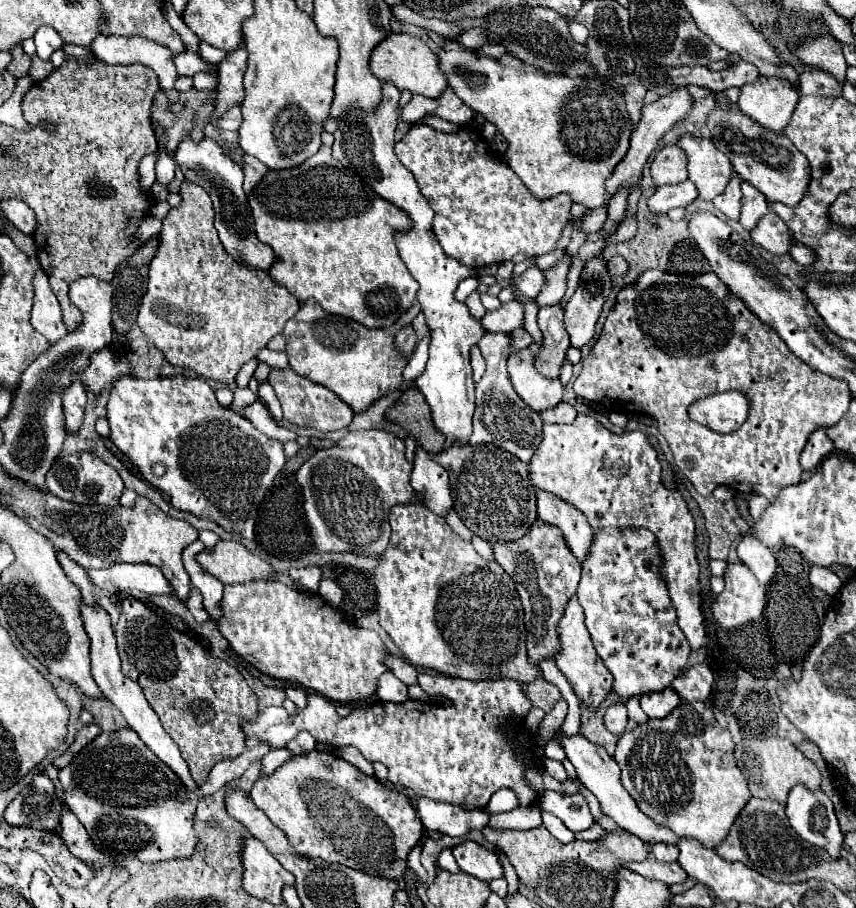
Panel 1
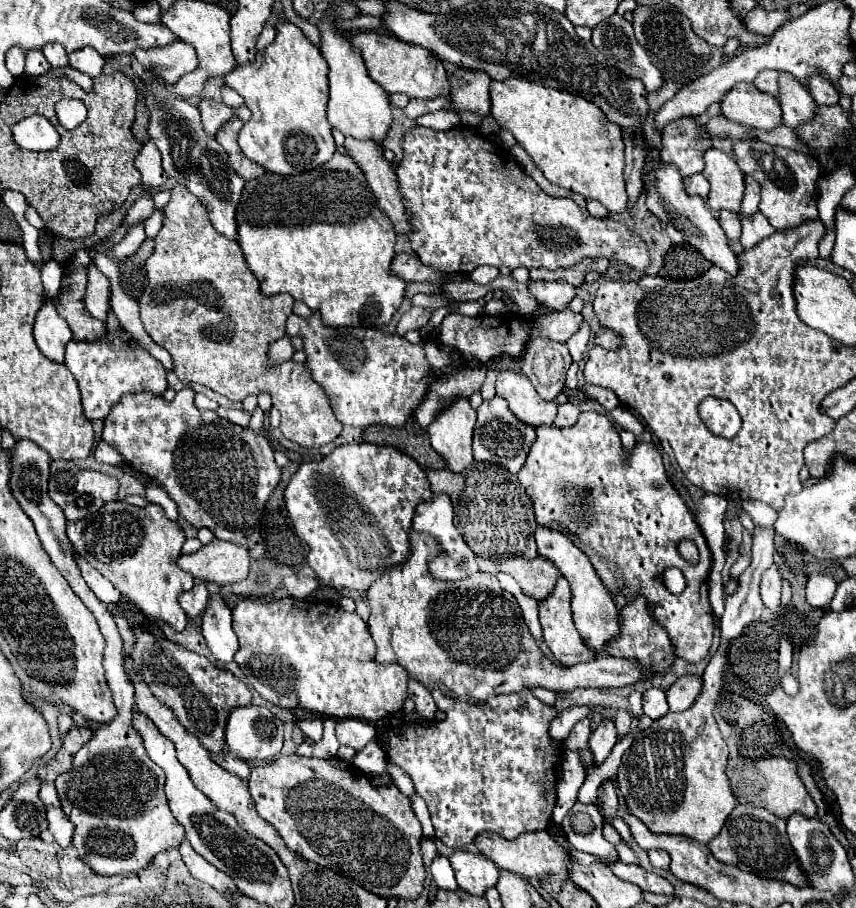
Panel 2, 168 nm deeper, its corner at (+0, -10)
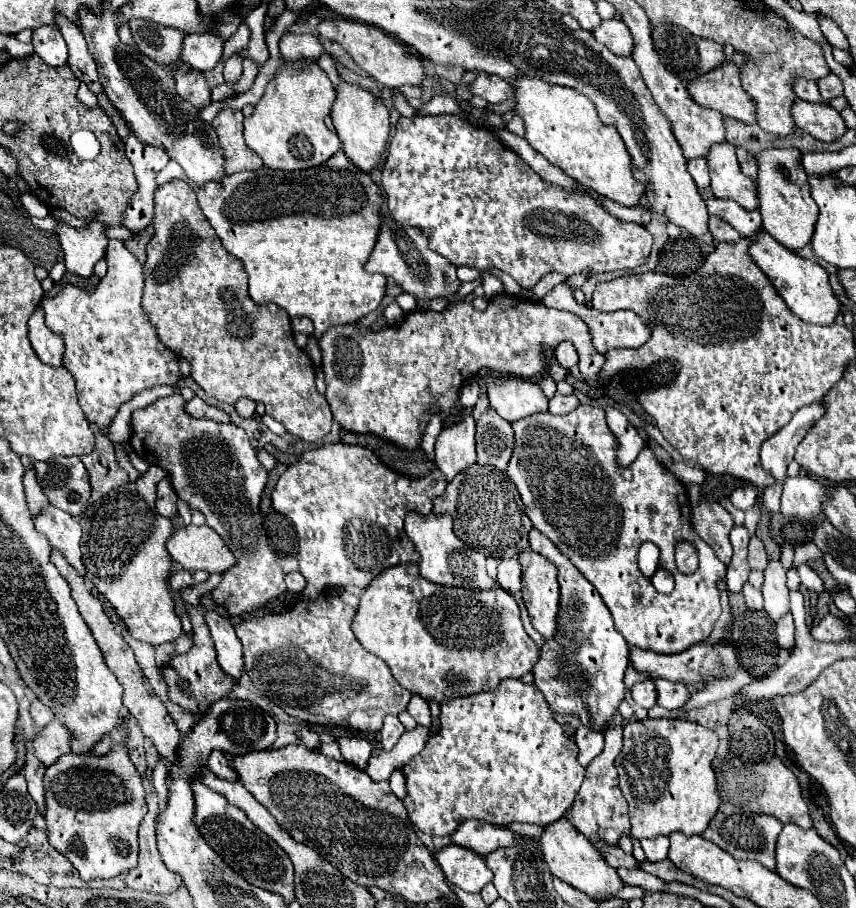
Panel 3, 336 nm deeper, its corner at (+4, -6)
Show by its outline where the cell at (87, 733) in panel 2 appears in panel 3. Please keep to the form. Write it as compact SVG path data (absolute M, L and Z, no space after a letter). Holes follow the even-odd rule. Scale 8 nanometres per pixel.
M53 720L35 738L33 748L35 748L35 756L45 766L51 766L51 764L55 764L59 760L59 756L69 752L69 748L71 748L71 732L67 732L67 728L63 724L59 724L59 720Z

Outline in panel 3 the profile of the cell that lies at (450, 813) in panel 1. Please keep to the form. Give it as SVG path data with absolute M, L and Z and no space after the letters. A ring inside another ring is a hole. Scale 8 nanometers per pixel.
M387 716L385 720L383 720L383 728L381 728L381 742L383 742L383 748L385 750L391 750L395 744L397 744L397 740L401 738L401 734L405 732L405 728L403 728L403 724L399 722L399 718L397 716Z

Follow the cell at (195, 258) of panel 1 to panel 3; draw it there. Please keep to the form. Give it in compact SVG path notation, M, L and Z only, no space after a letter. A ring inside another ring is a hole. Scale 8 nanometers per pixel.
M181 180L159 186L155 192L155 234L147 246L143 310L155 324L159 340L191 364L193 380L203 392L219 402L235 404L239 398L251 398L265 404L267 414L279 420L289 434L307 442L319 442L331 428L333 416L327 400L315 388L313 360L295 344L291 318L277 304L255 304L247 294L247 274L221 244L219 236L203 216L195 192Z

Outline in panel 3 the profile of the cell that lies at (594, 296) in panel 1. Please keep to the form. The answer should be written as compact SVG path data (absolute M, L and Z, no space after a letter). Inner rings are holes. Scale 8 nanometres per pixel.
M571 342L559 344L559 346L555 348L555 360L557 360L559 366L563 366L563 368L567 368L567 370L573 368L573 366L577 364L577 352L575 352L573 344L571 344Z

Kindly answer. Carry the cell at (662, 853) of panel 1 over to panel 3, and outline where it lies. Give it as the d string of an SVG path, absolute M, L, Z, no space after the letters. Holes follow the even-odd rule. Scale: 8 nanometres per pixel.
M657 836L657 838L647 838L641 840L641 846L647 854L647 858L651 862L659 862L667 858L667 850L669 850L669 838L667 836Z

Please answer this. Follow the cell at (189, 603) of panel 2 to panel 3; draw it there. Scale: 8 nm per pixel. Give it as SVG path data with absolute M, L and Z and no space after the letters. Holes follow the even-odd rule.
M179 568L179 570L175 570L175 572L171 574L169 584L171 584L173 590L181 590L181 588L195 586L195 584L199 584L199 582L205 582L207 576L209 576L209 574L203 572L203 570L199 570L199 572L187 572L187 570Z

